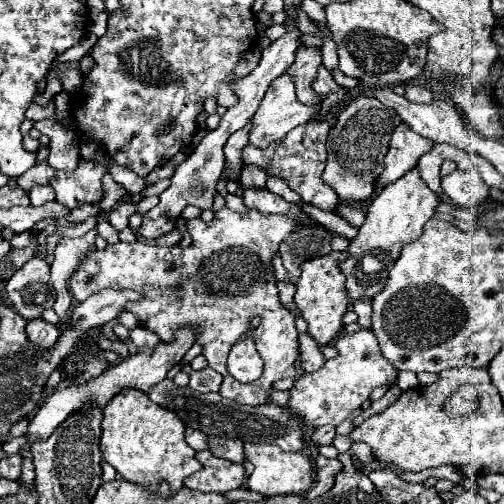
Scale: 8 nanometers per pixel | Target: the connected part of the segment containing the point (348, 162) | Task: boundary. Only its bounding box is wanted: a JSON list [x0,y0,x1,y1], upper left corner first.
[323,96,401,202]

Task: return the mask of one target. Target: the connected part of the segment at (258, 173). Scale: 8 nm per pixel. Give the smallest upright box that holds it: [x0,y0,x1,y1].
[239,166,267,186]

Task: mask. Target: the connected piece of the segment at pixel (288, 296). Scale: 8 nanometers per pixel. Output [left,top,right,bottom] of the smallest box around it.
[277,280,296,313]

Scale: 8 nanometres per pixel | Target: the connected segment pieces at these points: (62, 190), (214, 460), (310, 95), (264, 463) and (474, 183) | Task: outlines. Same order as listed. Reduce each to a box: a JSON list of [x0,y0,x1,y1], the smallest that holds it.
[[53,160,107,210],[185,450,245,492],[287,46,323,108],[245,444,313,496],[441,170,489,208]]

